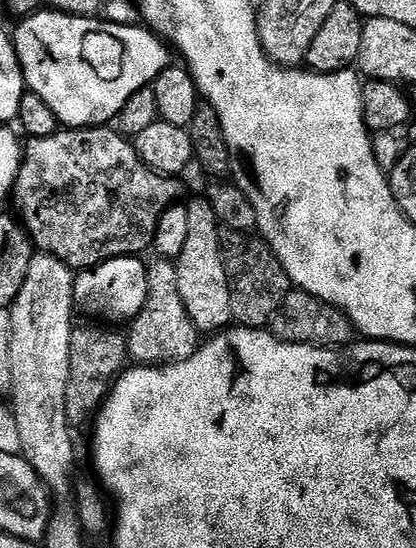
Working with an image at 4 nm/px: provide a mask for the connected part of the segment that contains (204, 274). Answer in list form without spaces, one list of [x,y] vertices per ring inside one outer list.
[[[206,198],[186,201],[189,210],[189,239],[185,250],[179,255],[175,264],[177,270],[177,288],[181,290],[181,300],[189,318],[199,327],[200,333],[218,334],[232,323],[231,294],[233,285],[223,261],[223,251],[219,241],[220,222],[213,214],[213,206]]]

